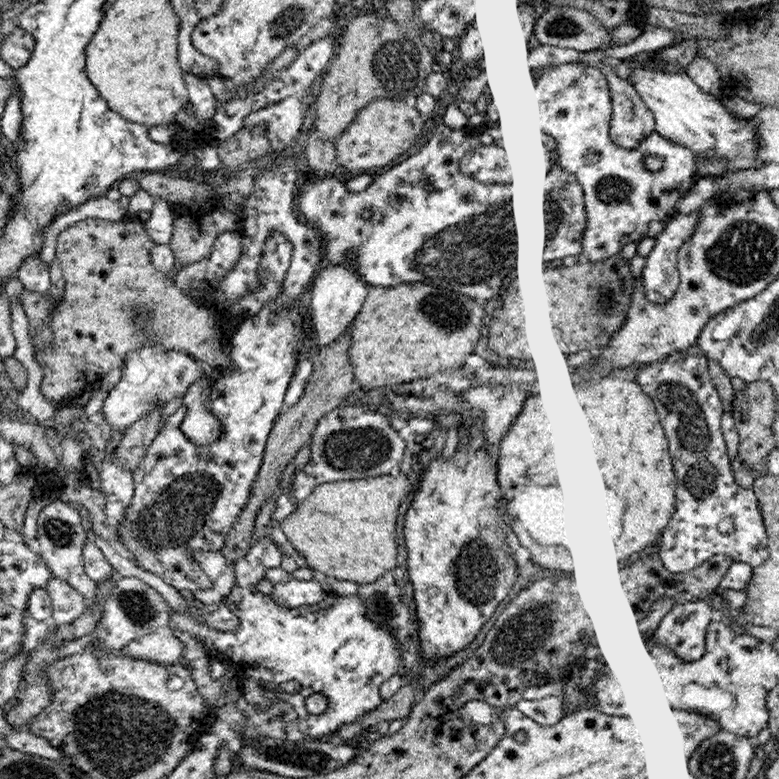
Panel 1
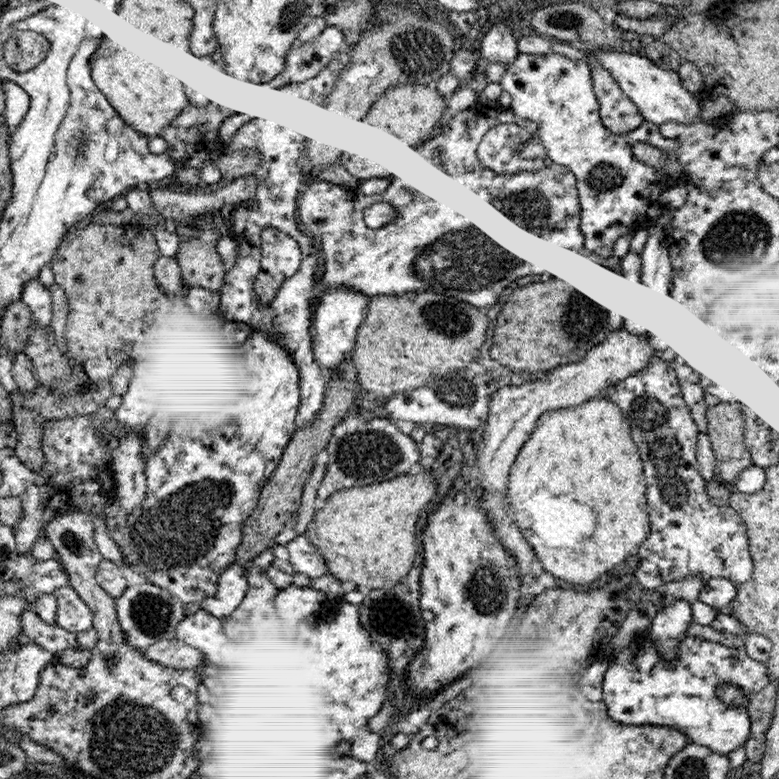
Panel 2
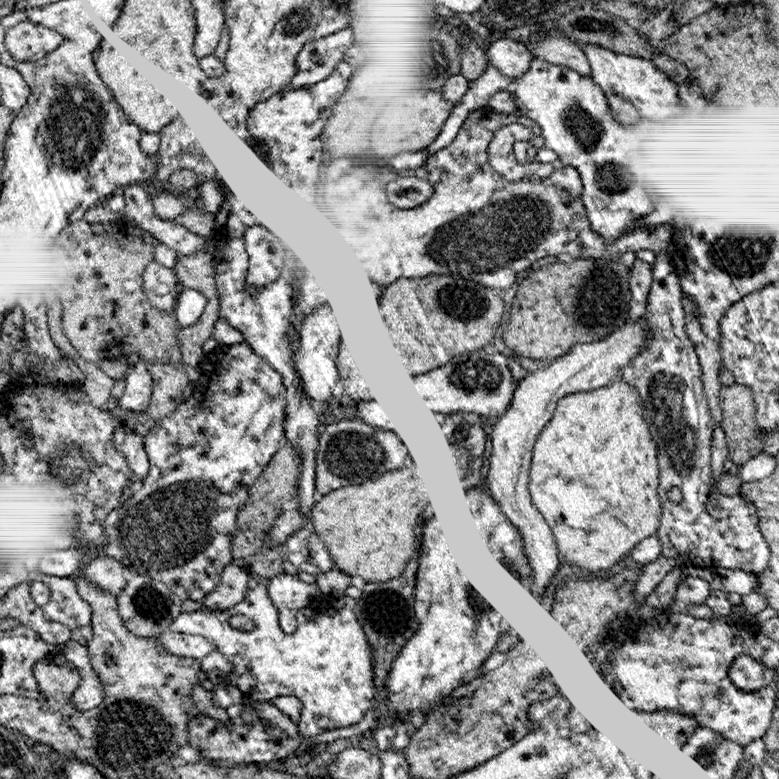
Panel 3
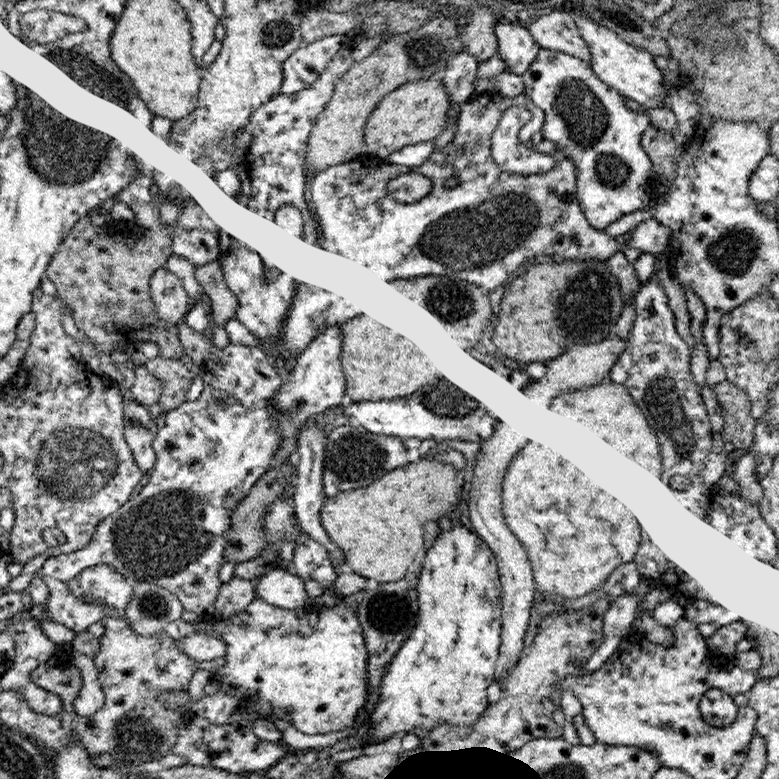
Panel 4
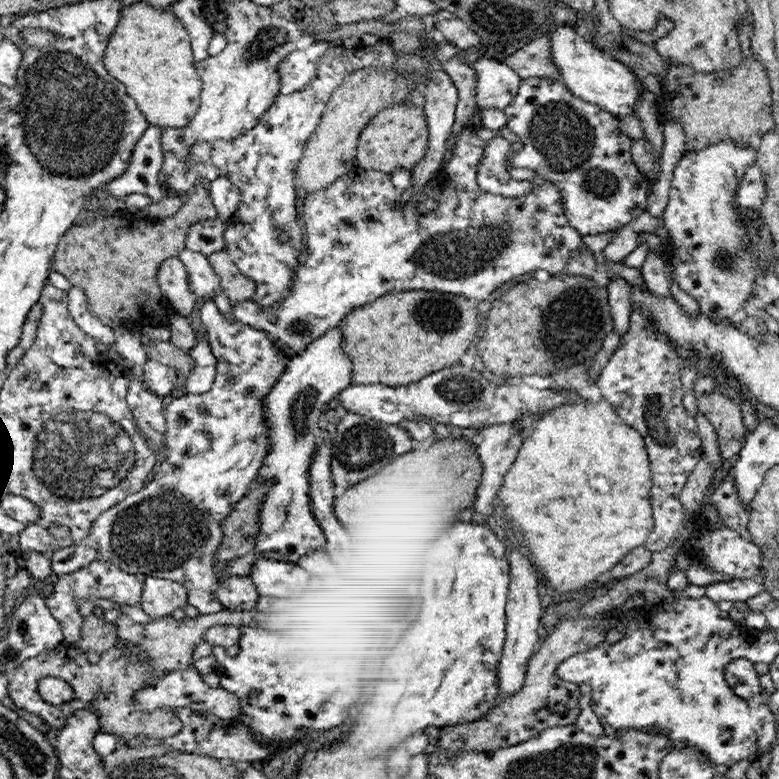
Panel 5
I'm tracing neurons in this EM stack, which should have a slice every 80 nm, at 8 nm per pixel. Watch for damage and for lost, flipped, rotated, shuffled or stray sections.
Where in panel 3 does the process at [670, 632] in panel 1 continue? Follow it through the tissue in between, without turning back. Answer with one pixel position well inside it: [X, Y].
[693, 591]

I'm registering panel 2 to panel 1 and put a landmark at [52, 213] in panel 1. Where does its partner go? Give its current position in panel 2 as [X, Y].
[52, 223]

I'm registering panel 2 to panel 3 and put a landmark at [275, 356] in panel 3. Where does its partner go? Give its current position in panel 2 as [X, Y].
[287, 353]

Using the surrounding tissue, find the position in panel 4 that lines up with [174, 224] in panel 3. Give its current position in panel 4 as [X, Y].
[182, 225]

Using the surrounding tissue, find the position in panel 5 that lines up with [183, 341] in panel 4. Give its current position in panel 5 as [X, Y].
[192, 328]

